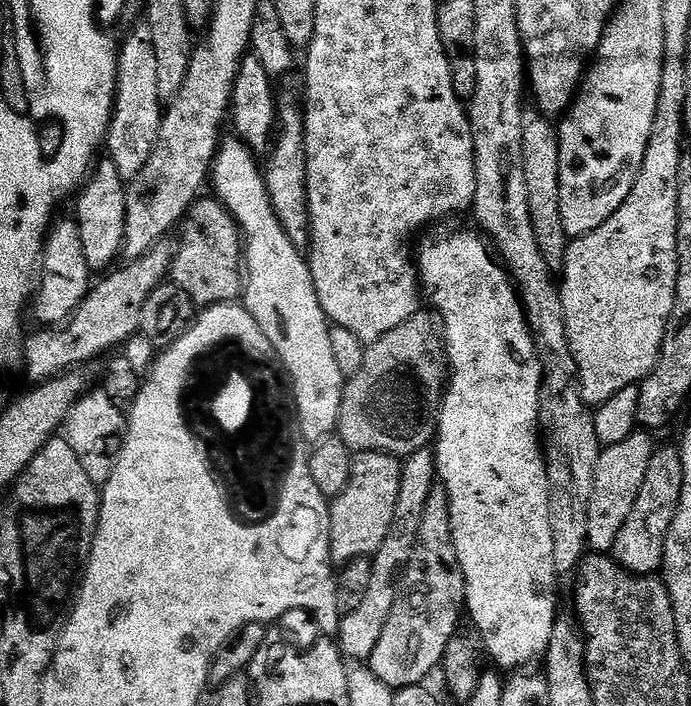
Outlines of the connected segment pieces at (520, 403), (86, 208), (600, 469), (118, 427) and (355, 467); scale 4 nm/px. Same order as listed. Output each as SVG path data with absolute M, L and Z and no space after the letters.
M479 231L474 232L438 232L418 250L418 279L422 285L423 295L440 311L442 321L442 344L446 349L446 360L450 365L450 383L440 404L440 423L436 425L434 437L434 455L436 457L436 474L439 483L446 490L450 502L452 519L452 545L458 554L458 562L464 575L464 599L466 612L480 634L483 651L493 660L500 670L524 670L541 659L550 646L550 634L558 615L556 609L556 567L554 566L554 534L550 530L550 498L548 497L548 468L544 465L544 449L540 431L540 391L544 381L544 368L536 357L536 347L528 319L524 313L524 303L520 293L505 265L498 262L489 241Z
M107 158L97 159L88 179L84 181L75 197L77 200L76 213L74 213L76 225L82 233L82 251L85 252L86 262L93 273L107 273L113 267L111 264L116 259L121 259L126 238L127 197L126 182L118 174L116 163Z
M637 430L626 438L626 442L607 445L601 451L588 507L588 547L593 553L611 553L618 530L626 526L626 518L630 518L630 510L634 510L634 502L638 502L642 481L646 478L646 466L650 466L654 451L654 443L648 436L651 435L647 431Z
M102 390L92 391L85 391L80 401L72 407L72 413L66 421L66 439L70 446L74 446L74 454L78 454L78 462L82 462L90 482L103 486L114 474L116 460L124 446L128 422L125 409L114 406L114 402L110 402L110 394Z
M358 452L353 455L350 482L344 493L330 504L330 554L333 565L343 566L363 556L371 558L376 555L378 546L382 546L382 542L386 542L386 534L390 534L390 522L394 522L394 506L398 506L401 482L401 461L389 452Z

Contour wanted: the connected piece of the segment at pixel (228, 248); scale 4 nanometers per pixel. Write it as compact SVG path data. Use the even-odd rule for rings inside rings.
M197 199L182 221L182 227L179 229L180 244L178 240L174 248L170 280L182 290L186 290L186 294L190 294L190 298L197 306L227 304L235 301L242 292L242 233L236 225L236 219L228 213L228 209L219 200L204 199Z

